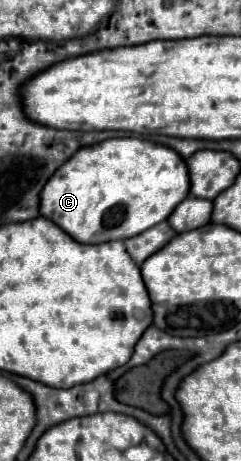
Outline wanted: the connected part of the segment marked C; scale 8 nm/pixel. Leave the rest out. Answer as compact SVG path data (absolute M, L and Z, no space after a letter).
M115 137L83 147L77 151L77 155L73 155L73 159L65 161L65 167L57 169L57 175L53 175L53 179L49 179L45 185L45 191L41 191L41 217L57 223L79 243L105 243L113 239L129 239L165 221L187 195L189 175L181 155L153 141L143 141L137 137Z

